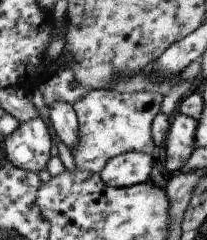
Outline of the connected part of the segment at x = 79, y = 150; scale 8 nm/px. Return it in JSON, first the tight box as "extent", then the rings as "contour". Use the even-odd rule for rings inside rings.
{"extent":[71,90,164,173],"contour":[[[92,90],[74,105],[80,126],[80,139],[71,154],[80,172],[100,173],[113,157],[128,152],[151,155],[156,146],[153,142],[152,122],[160,113],[164,96],[150,92],[121,94],[112,90]]]}

